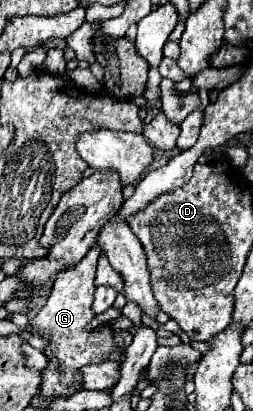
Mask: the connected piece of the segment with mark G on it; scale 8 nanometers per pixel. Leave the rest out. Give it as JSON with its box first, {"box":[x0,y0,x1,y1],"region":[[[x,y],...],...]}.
{"box":[31,243,117,395],"region":[[[95,243],[77,265],[61,271],[53,283],[47,303],[31,321],[31,335],[47,339],[47,347],[43,351],[47,357],[47,367],[41,371],[43,387],[39,395],[71,395],[71,391],[79,391],[79,367],[105,361],[113,351],[117,351],[113,341],[115,331],[107,323],[91,331],[85,329],[95,319],[95,313],[91,311],[91,299],[95,293],[93,279],[99,253],[101,249]]]}

